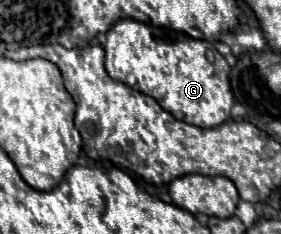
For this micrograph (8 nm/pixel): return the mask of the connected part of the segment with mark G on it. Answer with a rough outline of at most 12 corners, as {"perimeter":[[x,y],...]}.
{"perimeter":[[118,20],[106,72],[176,120],[230,118],[214,42]]}

